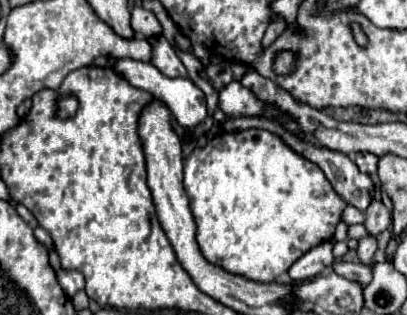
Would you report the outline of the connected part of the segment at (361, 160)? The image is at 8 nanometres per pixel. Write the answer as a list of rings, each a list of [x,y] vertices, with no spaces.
[[[360,152],[360,154],[356,154],[356,166],[360,168],[360,172],[366,172],[366,174],[374,174],[376,172],[376,162],[378,162],[378,158],[374,156],[374,154],[370,154],[370,152]]]

